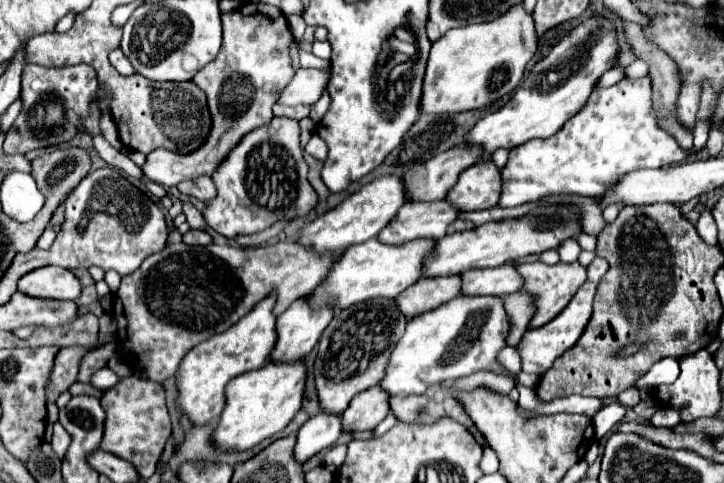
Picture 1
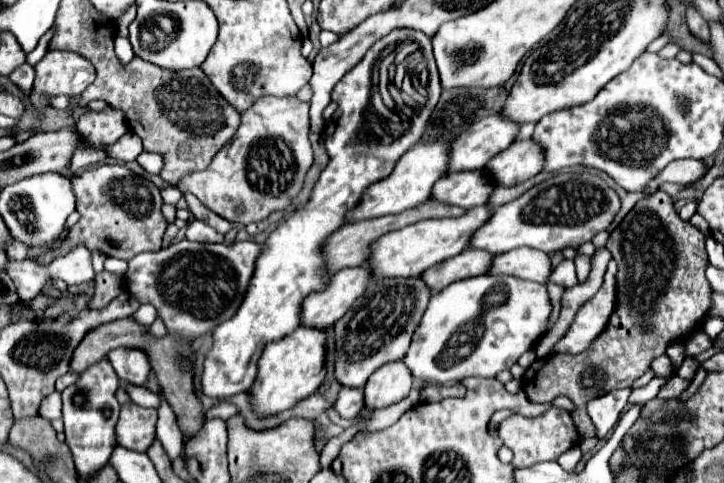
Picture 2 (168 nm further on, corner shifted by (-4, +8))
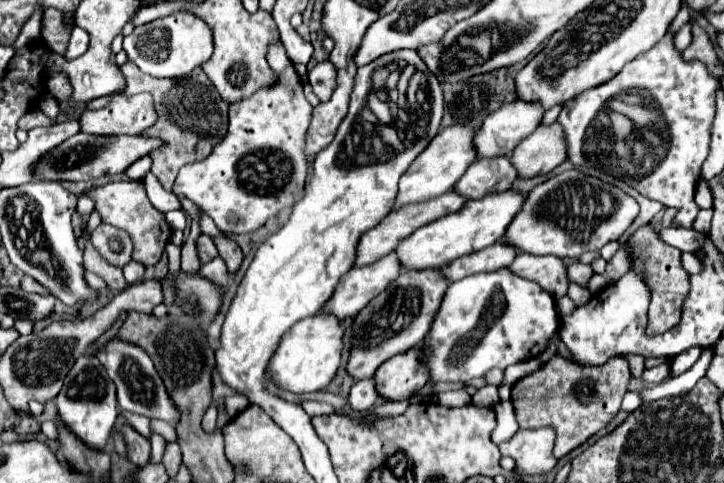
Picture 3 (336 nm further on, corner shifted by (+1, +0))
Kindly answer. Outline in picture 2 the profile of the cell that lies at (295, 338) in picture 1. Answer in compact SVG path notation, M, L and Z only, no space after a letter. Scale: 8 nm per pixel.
M366 265L334 273L324 291L312 293L304 299L302 325L316 325L320 329L334 325L352 307L354 299L366 291L370 279L372 271Z

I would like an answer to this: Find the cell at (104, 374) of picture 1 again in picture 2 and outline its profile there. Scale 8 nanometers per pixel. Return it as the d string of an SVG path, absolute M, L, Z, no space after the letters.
M126 385L128 395L132 397L132 401L140 407L150 407L150 409L158 409L160 407L160 395L152 393L144 387L136 387L136 385Z

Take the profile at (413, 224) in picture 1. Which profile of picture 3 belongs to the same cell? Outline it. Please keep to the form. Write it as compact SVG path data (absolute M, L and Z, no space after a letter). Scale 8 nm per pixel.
M507 157L497 159L477 159L469 165L465 175L455 183L453 191L467 201L471 199L483 199L493 193L507 191L511 183L515 181L517 171L513 171L513 165Z

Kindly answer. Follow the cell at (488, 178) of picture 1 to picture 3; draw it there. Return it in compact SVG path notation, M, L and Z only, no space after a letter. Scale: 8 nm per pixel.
M557 123L539 125L513 149L509 161L517 169L517 177L547 175L565 161L565 135L561 135L561 127Z

